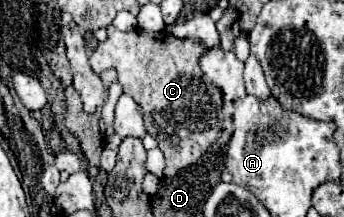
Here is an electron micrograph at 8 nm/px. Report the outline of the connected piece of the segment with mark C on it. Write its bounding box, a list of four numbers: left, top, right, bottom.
[89,25,221,177]

